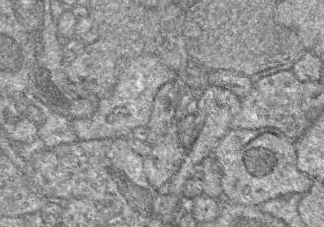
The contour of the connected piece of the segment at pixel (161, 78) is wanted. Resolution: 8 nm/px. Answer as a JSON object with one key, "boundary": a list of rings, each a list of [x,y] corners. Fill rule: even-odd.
{"boundary":[[[145,54],[126,59],[125,63],[120,60],[120,74],[117,84],[111,93],[100,99],[96,112],[90,118],[72,119],[72,128],[79,140],[129,138],[134,128],[148,125],[159,89],[169,81],[177,81],[177,72],[165,65],[155,55]]]}

